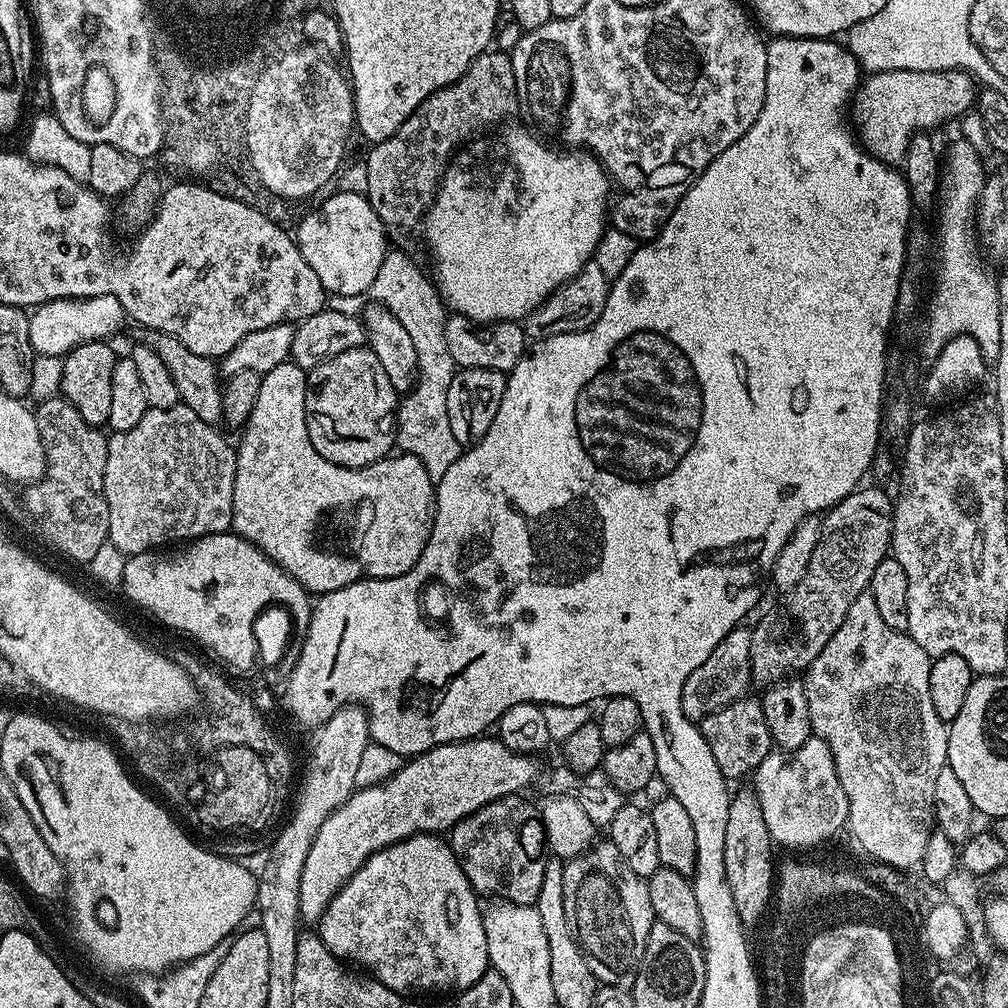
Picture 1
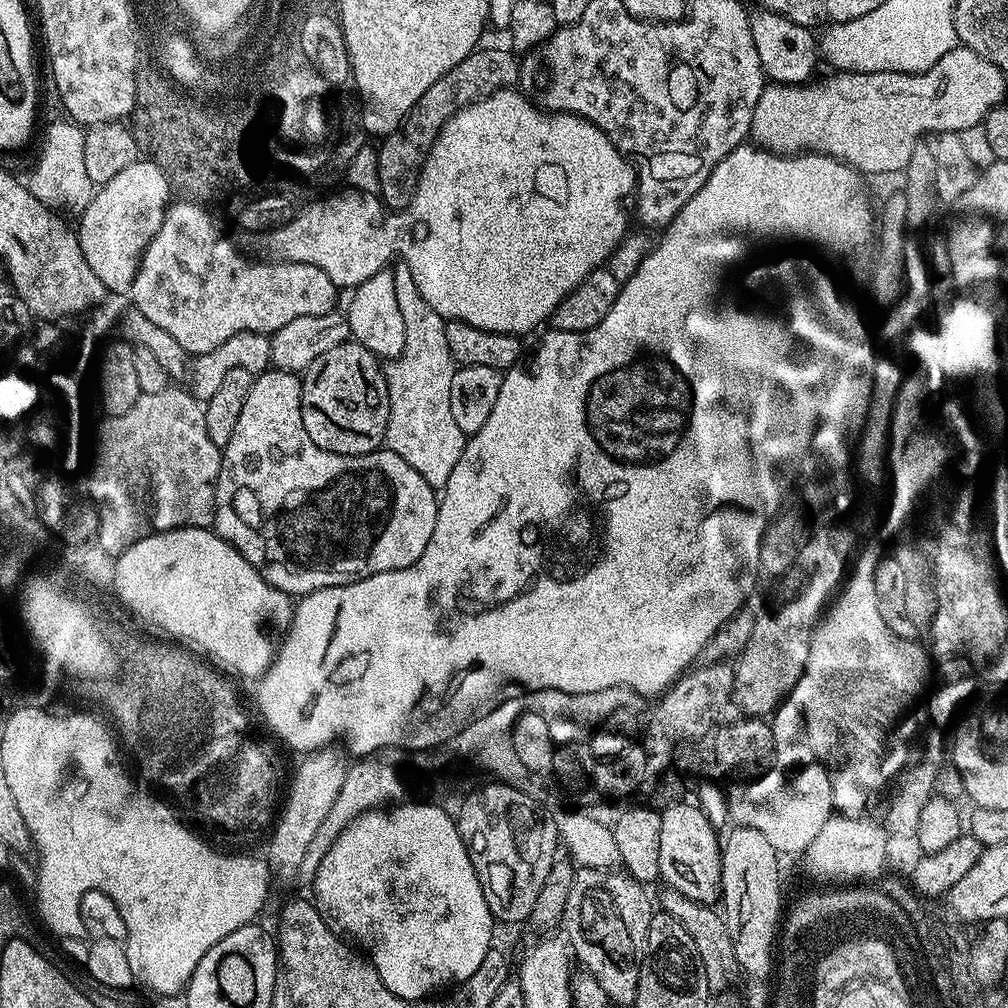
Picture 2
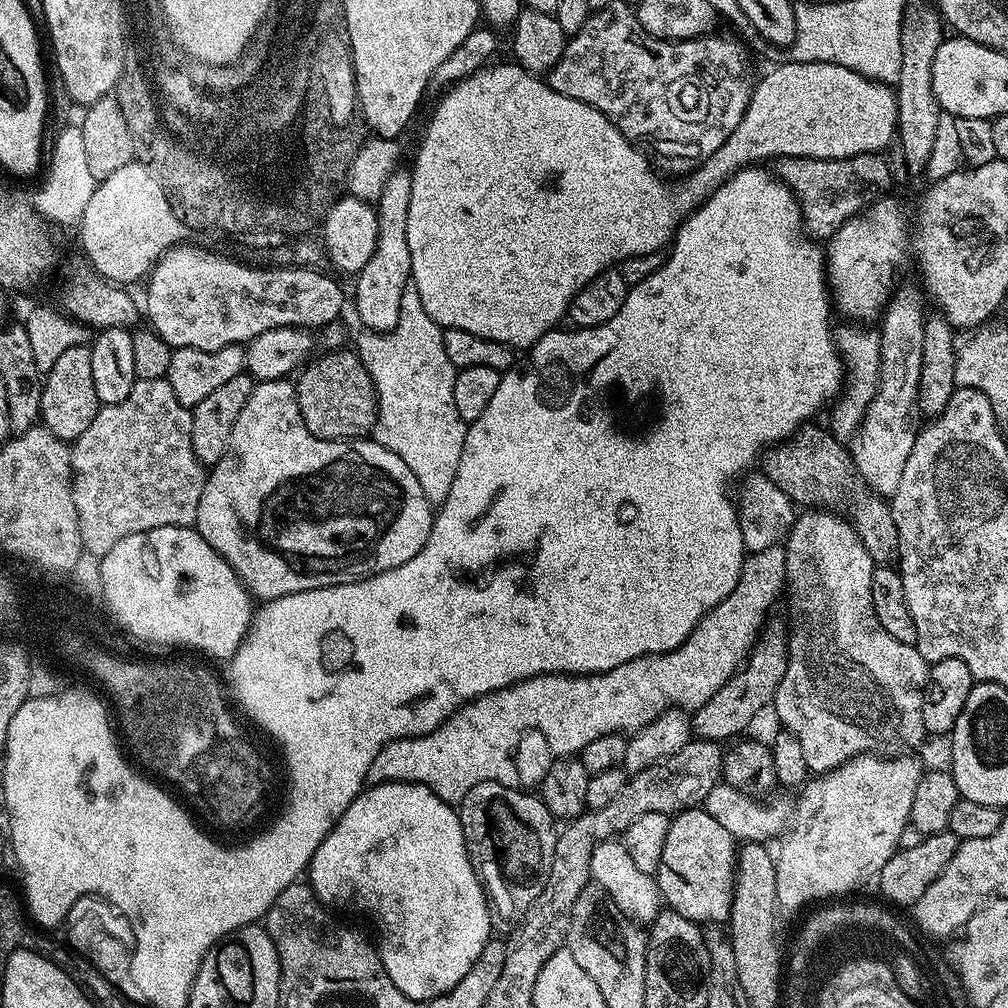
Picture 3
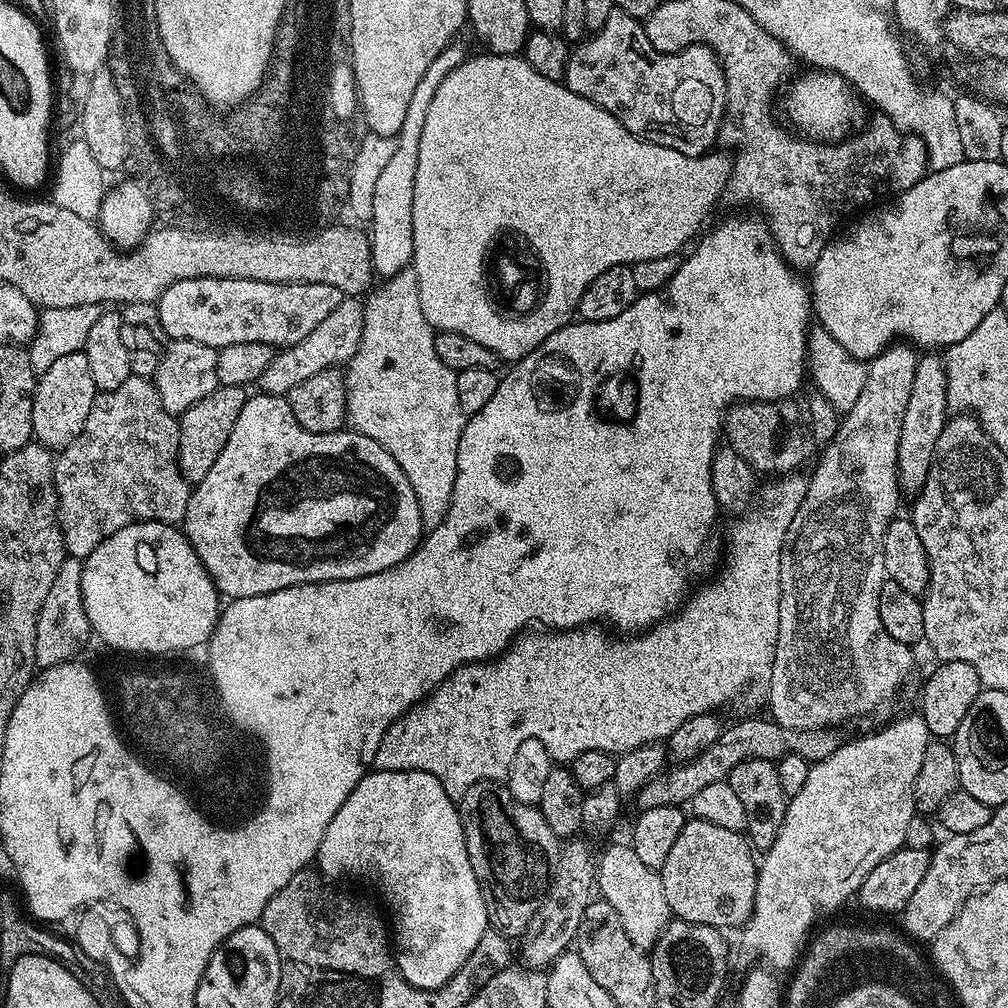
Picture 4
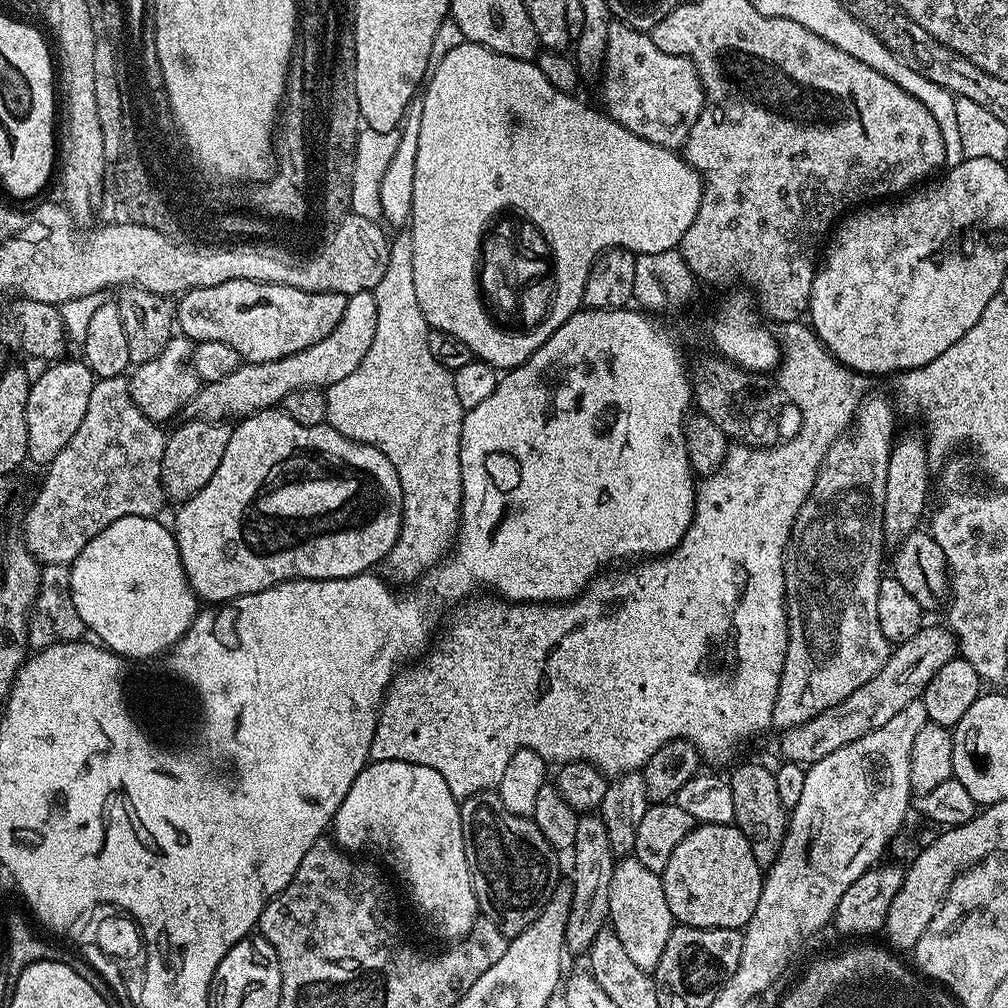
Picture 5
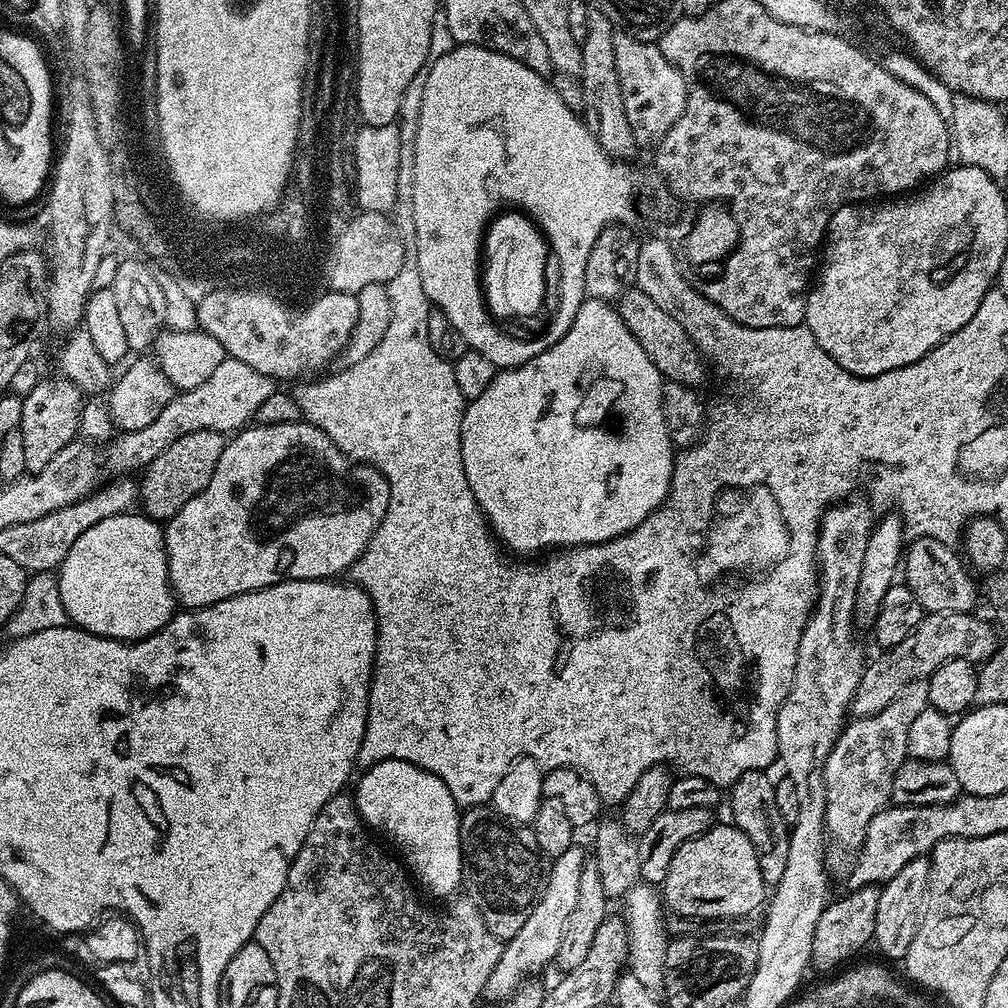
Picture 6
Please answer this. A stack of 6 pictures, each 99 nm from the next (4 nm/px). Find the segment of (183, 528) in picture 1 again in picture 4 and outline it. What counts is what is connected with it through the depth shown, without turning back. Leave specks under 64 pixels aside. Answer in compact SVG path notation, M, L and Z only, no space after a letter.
M131 376L118 390L97 392L86 426L70 446L59 449L55 457L53 485L56 487L58 523L67 555L83 558L110 534L130 526L137 520L161 520L179 525L192 497L192 488L178 466L180 422L160 405L155 383L142 376Z

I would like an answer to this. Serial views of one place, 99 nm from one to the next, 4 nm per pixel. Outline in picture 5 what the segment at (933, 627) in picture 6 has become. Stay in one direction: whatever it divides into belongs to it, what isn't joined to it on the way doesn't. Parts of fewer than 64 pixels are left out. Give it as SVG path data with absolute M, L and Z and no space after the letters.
M925 626L914 634L914 638L906 638L906 642L895 645L889 651L888 661L850 698L842 698L838 706L830 710L822 710L810 722L804 722L794 728L783 729L780 735L780 752L785 761L810 766L826 754L834 754L834 750L842 750L842 746L850 746L850 742L858 742L862 734L870 734L870 730L878 730L885 722L890 722L894 714L898 714L910 702L923 697L926 686L946 662L957 659L958 645L955 636L948 631L947 627L931 628Z

